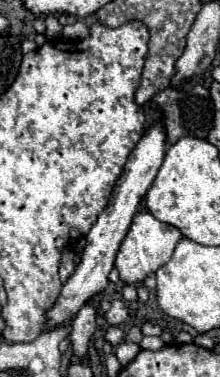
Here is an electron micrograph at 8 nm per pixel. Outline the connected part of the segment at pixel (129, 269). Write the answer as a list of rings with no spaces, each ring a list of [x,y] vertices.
[[[138,212],[118,250],[116,268],[120,272],[120,280],[126,284],[140,284],[150,272],[156,272],[160,266],[164,266],[170,260],[174,246],[178,244],[180,238],[182,238],[182,232],[178,228],[156,220],[150,212]]]

